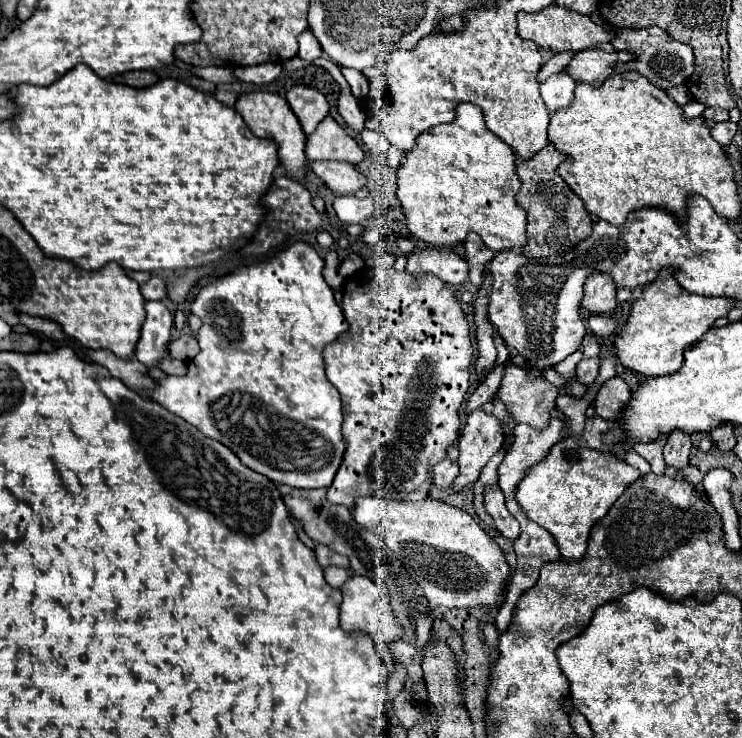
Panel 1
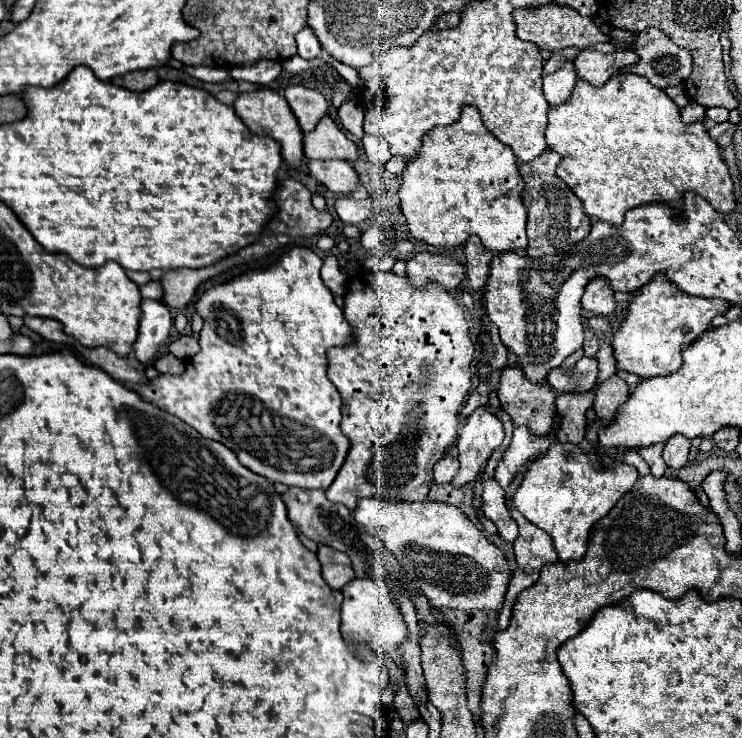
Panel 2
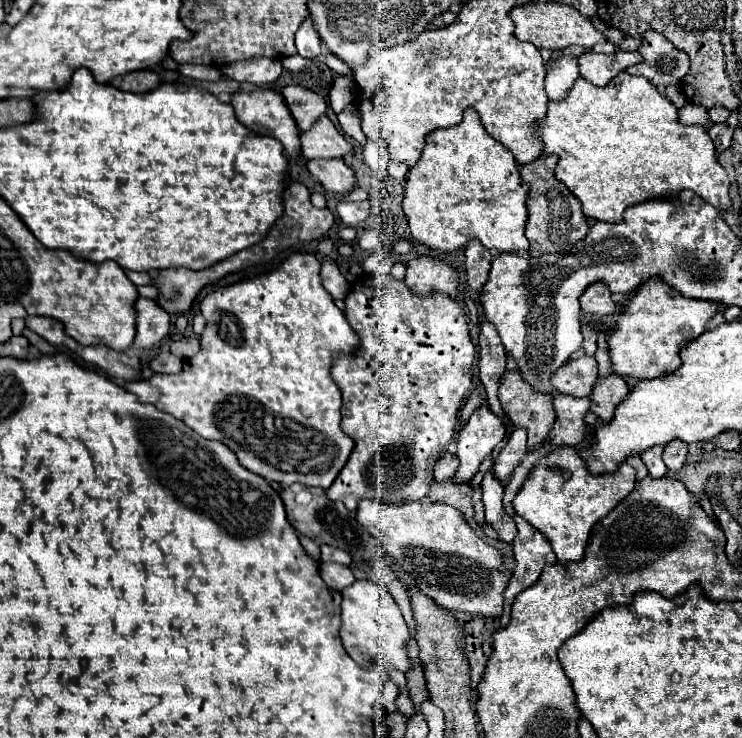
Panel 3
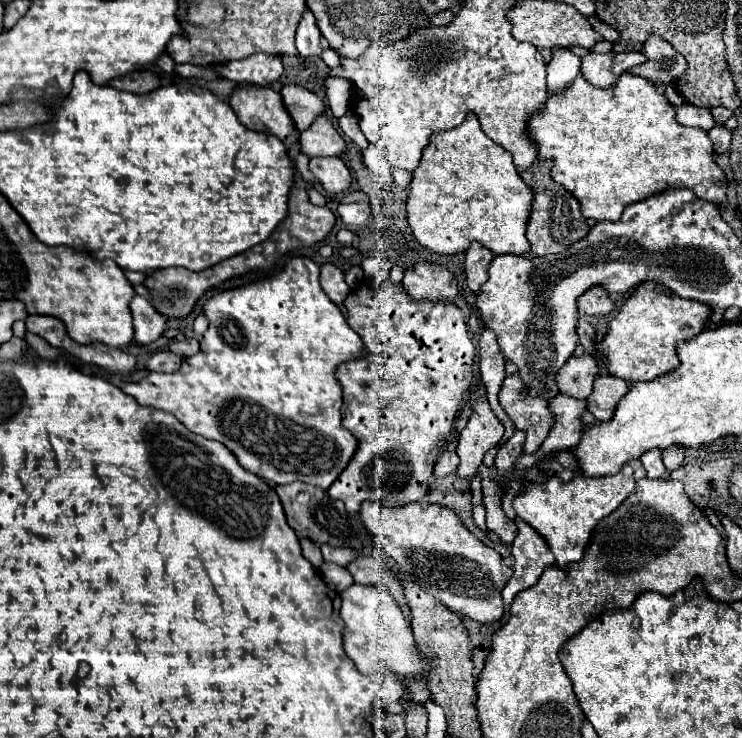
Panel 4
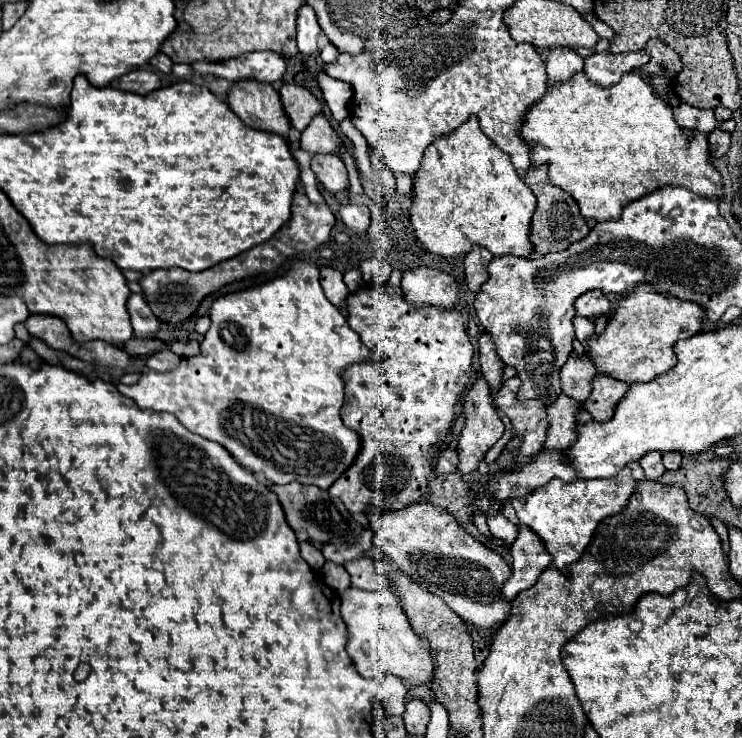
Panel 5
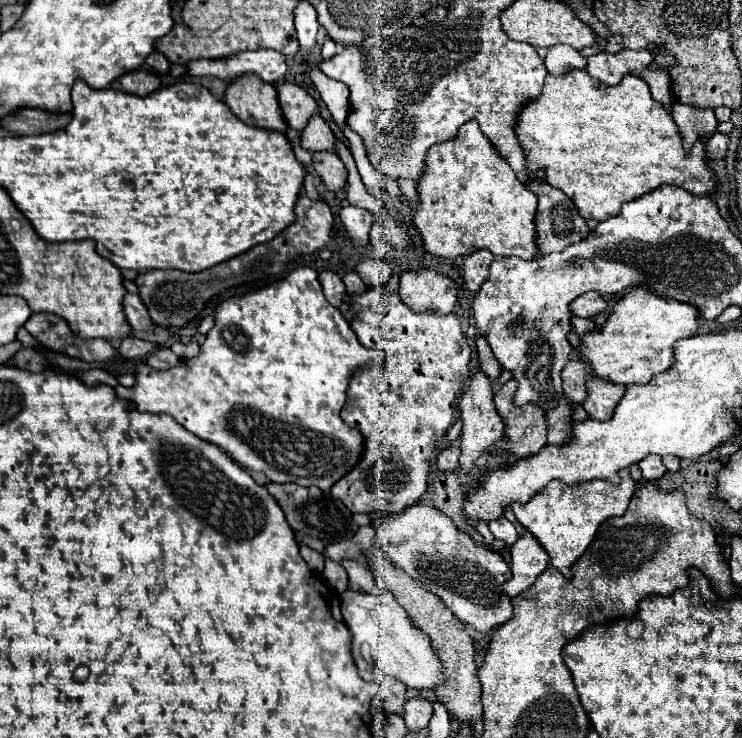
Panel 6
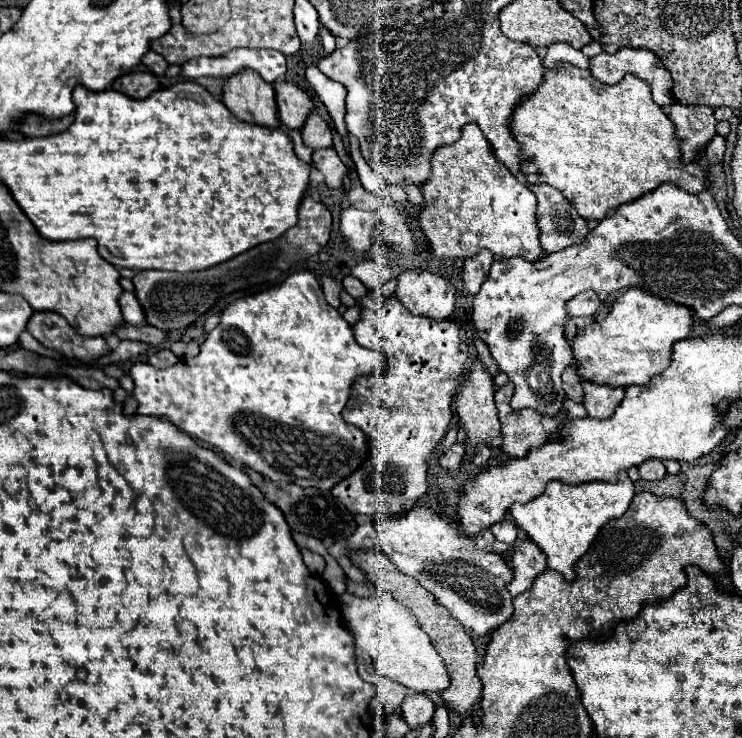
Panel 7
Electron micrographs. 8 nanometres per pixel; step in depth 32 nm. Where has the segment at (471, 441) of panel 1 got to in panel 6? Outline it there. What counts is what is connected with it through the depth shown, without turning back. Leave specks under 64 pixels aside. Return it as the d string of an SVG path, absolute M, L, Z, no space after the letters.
M478 370L478 372L474 372L470 376L470 382L466 384L466 388L460 394L458 406L460 406L460 418L464 422L464 426L462 426L462 442L460 442L460 448L462 448L460 466L464 470L474 468L474 460L484 450L488 450L498 438L502 438L502 434L504 434L504 426L500 424L500 416L496 412L492 396L494 396L494 386L492 386L492 382L488 380L488 376L482 370Z

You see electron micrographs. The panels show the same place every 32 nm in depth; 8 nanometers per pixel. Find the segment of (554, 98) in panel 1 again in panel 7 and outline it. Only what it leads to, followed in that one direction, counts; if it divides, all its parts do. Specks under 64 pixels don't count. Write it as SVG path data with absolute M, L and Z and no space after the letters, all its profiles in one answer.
M562 42L550 44L550 46L548 46L548 54L546 54L546 58L544 58L544 66L554 68L556 64L562 64L562 62L574 64L574 66L584 68L584 70L590 68L590 58L586 58L580 50L568 46L568 44L562 44Z

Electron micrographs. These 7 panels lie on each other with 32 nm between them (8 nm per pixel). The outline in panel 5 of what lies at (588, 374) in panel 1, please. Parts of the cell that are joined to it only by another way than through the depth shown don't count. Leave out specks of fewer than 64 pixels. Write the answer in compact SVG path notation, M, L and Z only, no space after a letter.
M572 354L566 366L560 370L562 390L566 396L574 398L576 402L584 402L590 392L590 380L596 376L594 364L586 356Z

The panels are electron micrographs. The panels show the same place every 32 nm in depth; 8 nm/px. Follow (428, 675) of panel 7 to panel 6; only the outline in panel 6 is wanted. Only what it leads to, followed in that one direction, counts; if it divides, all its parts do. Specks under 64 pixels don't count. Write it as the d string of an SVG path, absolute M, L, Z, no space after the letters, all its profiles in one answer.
M346 590L340 596L340 608L348 630L352 632L352 656L358 674L374 680L378 674L392 676L414 690L434 690L444 684L444 666L430 646L430 638L420 632L408 612L390 592L356 592Z

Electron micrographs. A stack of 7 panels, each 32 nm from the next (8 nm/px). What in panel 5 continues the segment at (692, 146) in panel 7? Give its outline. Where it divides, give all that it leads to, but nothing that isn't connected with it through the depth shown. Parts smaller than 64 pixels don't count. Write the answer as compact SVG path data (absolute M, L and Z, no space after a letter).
M680 104L674 108L674 120L678 122L678 126L690 136L692 132L704 132L710 134L718 122L714 118L712 110L702 110L702 108L694 108L688 104Z

